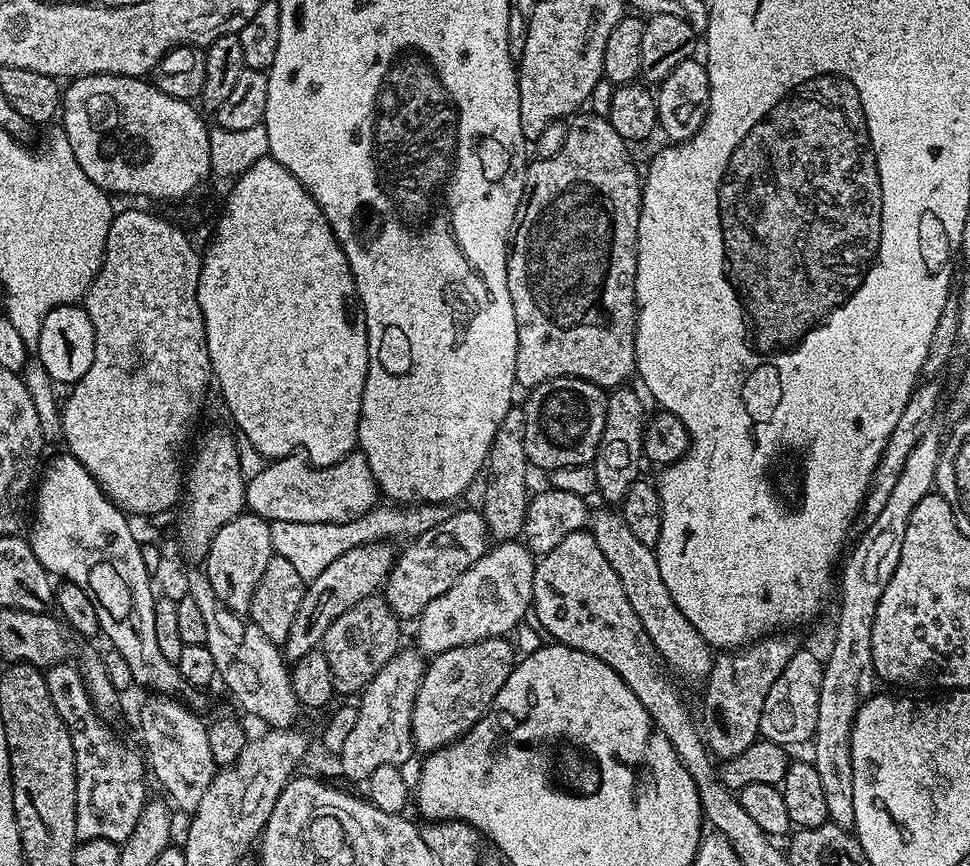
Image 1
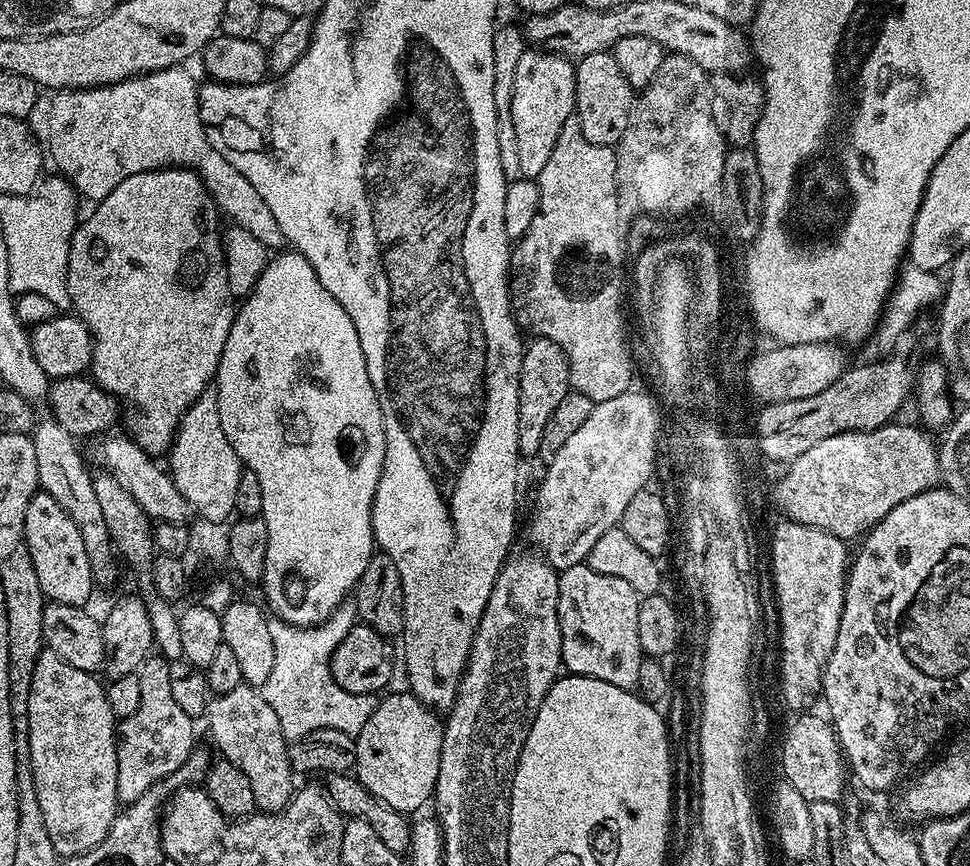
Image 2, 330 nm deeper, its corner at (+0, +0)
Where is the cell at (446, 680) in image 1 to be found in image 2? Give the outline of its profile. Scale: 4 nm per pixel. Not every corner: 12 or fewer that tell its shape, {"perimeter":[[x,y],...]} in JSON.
{"perimeter":[[411,691],[354,737],[354,775],[413,814],[433,799],[444,724]]}

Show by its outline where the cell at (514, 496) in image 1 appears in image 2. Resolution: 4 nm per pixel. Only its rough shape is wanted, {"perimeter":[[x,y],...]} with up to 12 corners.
{"perimeter":[[529,341],[516,390],[516,447],[539,453],[570,390],[564,351]]}

